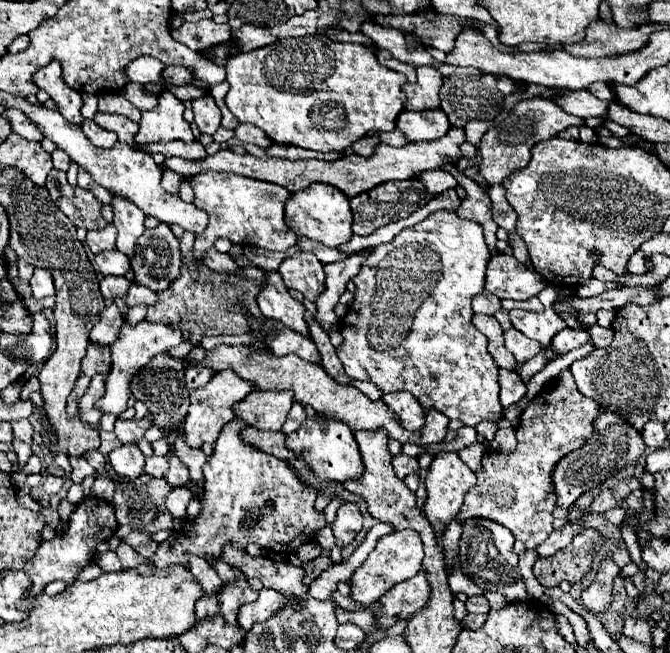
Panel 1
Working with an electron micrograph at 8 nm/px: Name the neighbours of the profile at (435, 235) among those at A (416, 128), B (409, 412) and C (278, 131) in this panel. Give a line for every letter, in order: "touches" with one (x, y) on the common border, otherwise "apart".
A: apart
B: touches (409, 393)
C: apart

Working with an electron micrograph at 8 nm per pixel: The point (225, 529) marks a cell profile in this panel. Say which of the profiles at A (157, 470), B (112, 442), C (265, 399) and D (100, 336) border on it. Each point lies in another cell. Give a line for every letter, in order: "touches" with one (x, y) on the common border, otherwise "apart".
A: apart
B: apart
C: touches (241, 420)
D: apart

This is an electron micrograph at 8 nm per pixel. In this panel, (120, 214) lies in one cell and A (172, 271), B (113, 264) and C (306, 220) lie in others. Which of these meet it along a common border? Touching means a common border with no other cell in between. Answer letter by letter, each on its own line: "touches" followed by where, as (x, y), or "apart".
A: touches (135, 243)
B: touches (123, 253)
C: apart

